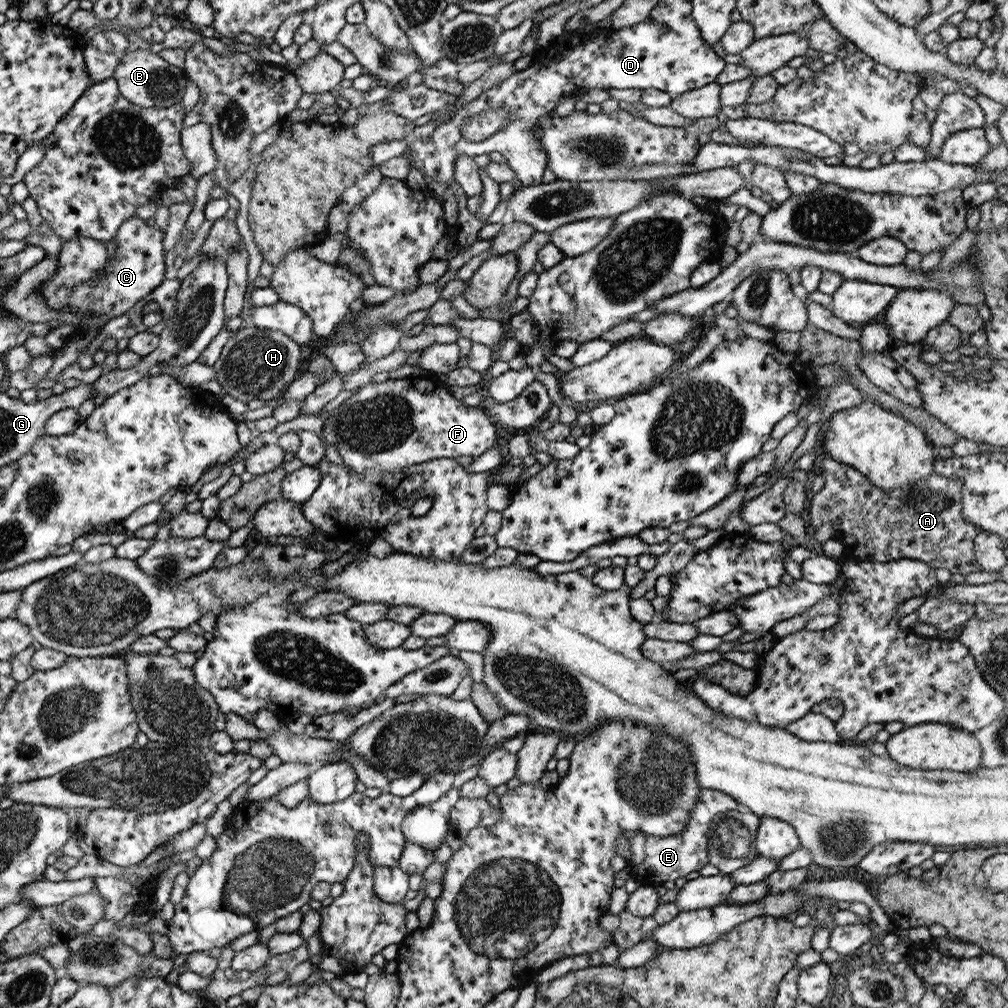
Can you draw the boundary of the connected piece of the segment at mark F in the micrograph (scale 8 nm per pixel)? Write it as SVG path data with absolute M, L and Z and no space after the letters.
M425 376L420 378L405 377L397 380L387 379L377 383L369 382L365 386L358 388L350 397L328 412L328 417L323 421L322 436L320 438L327 444L333 444L346 466L353 469L356 473L361 473L363 476L380 476L381 473L386 473L387 471L398 471L408 466L418 465L438 458L455 459L457 456L465 456L471 459L477 457L496 443L496 432L495 425L488 419L484 407L464 406L460 400L456 400L451 395L445 385L437 380L432 381L431 377Z

